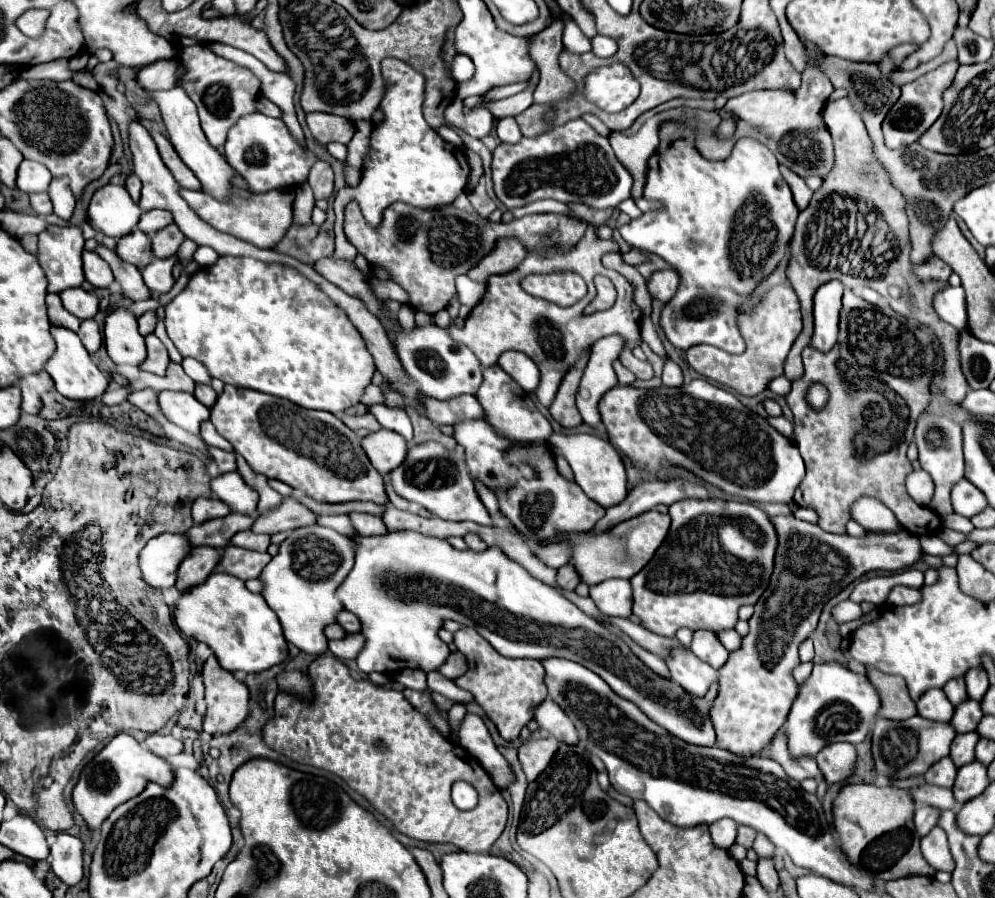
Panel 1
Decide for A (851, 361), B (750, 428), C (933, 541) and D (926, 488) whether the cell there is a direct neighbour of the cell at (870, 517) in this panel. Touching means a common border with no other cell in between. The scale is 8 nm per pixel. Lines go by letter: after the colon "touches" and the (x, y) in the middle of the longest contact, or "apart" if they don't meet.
A: touches (880, 502)
B: apart
C: apart
D: apart

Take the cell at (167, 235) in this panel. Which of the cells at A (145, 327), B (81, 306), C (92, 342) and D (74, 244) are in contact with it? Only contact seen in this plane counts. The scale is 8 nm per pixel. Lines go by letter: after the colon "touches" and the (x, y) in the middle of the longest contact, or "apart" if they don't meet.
A: apart
B: apart
C: apart
D: apart

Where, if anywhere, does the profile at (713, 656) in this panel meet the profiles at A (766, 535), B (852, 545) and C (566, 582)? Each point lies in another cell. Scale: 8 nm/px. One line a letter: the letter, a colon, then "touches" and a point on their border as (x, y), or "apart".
A: touches (706, 629)
B: touches (726, 660)
C: apart

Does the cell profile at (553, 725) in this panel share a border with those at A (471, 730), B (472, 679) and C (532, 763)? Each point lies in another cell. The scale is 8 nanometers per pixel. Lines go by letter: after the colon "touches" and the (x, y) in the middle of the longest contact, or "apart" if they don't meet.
A: apart
B: touches (537, 706)
C: touches (554, 738)

